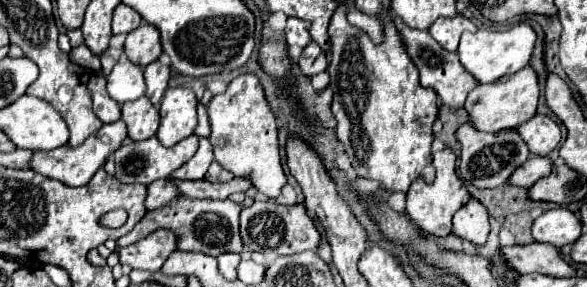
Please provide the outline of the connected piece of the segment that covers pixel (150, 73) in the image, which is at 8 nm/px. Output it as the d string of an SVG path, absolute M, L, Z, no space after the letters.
M155 60L155 62L151 62L149 66L143 68L143 76L145 76L145 84L147 84L145 96L151 100L153 106L157 106L163 92L165 92L165 88L167 88L171 70L169 70L169 66Z

